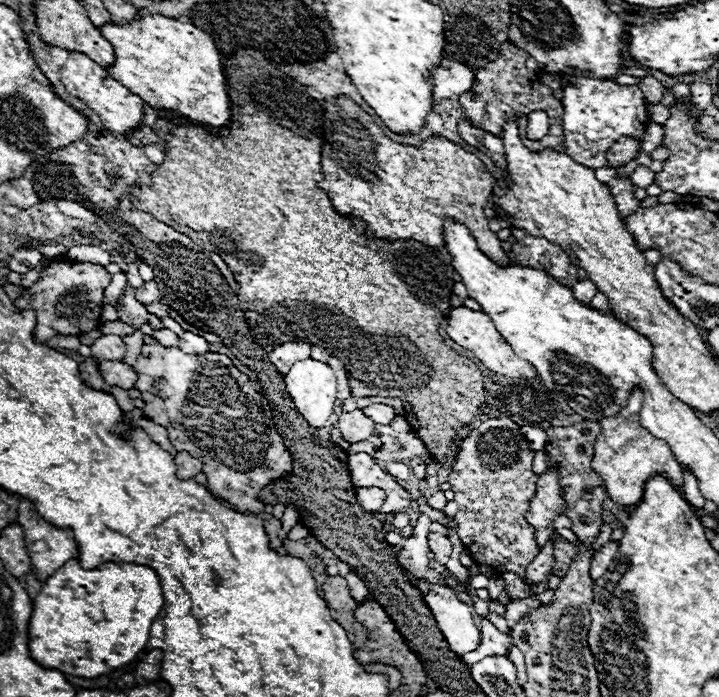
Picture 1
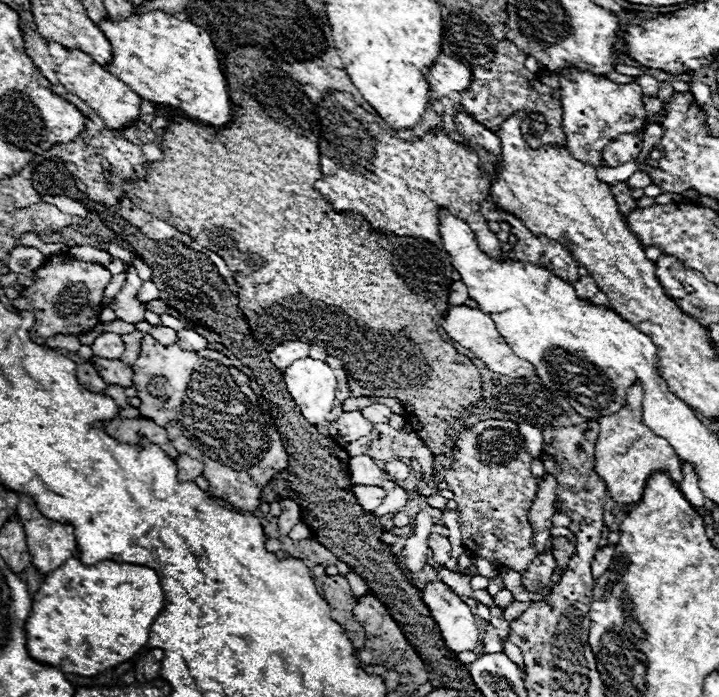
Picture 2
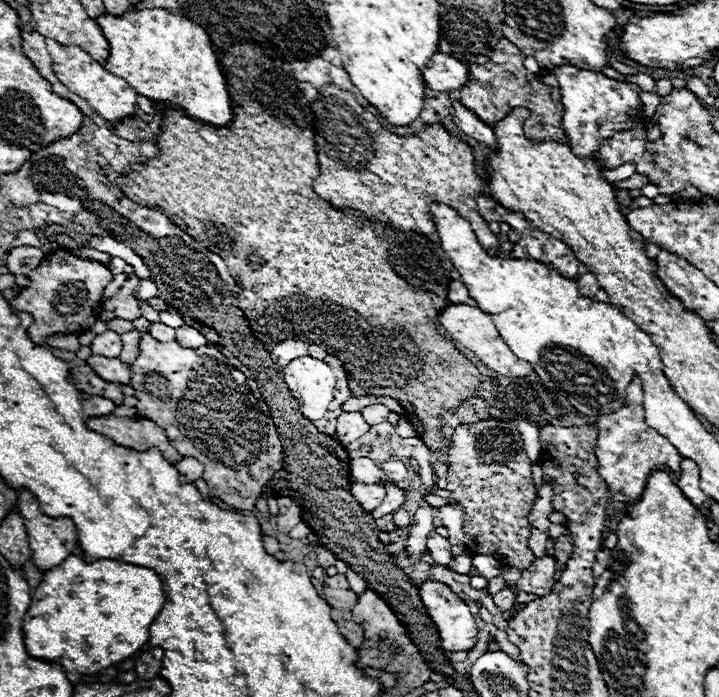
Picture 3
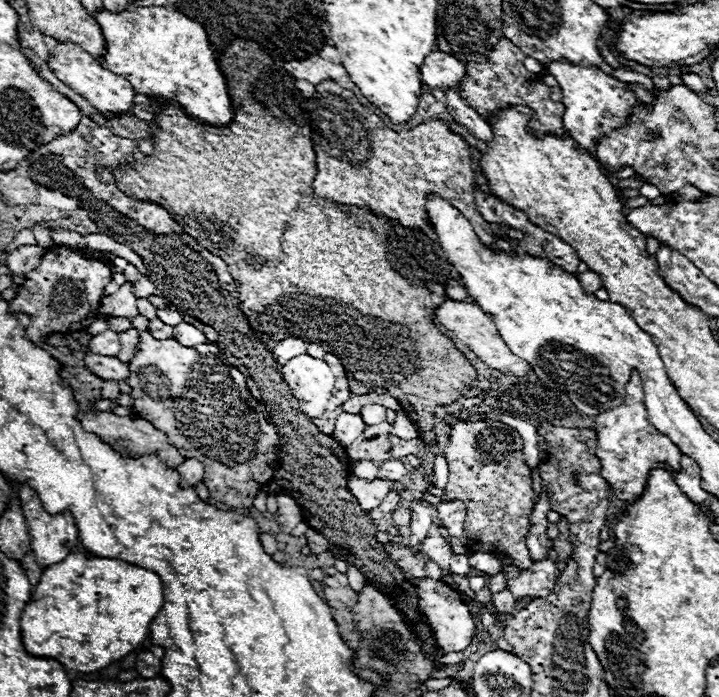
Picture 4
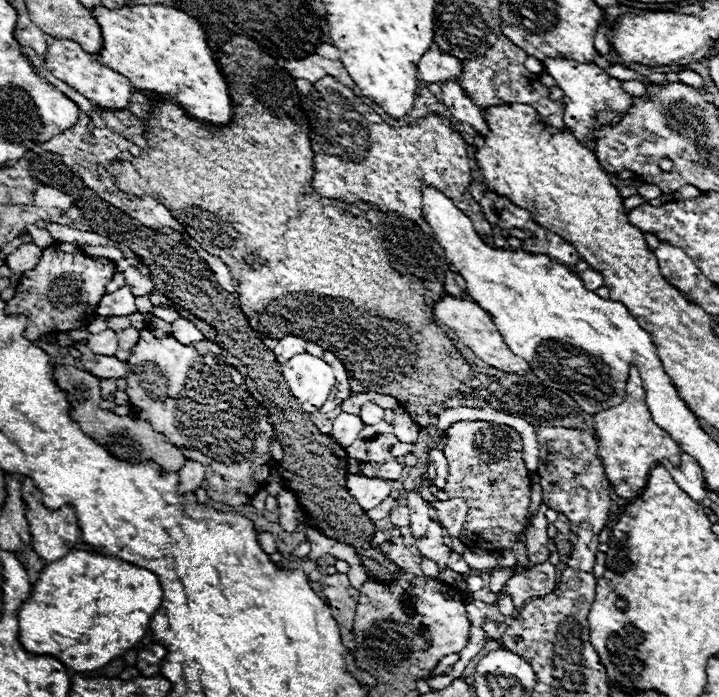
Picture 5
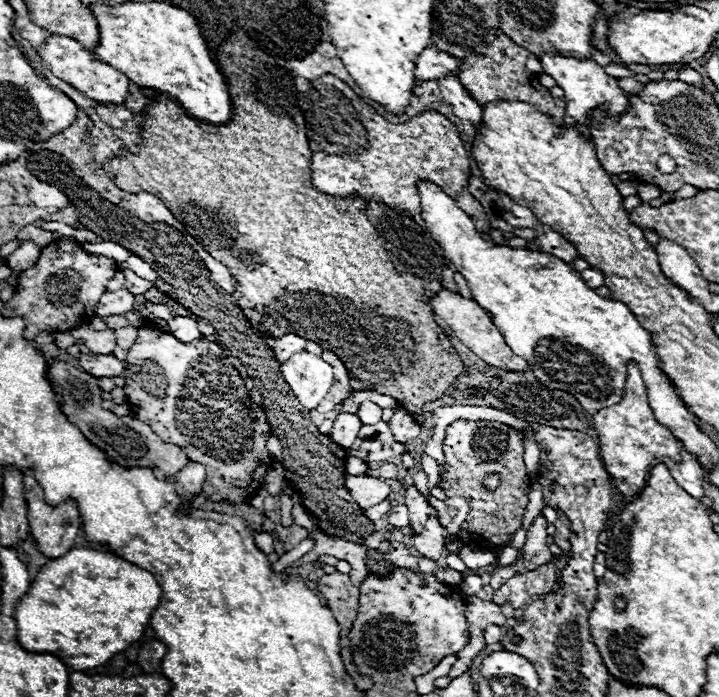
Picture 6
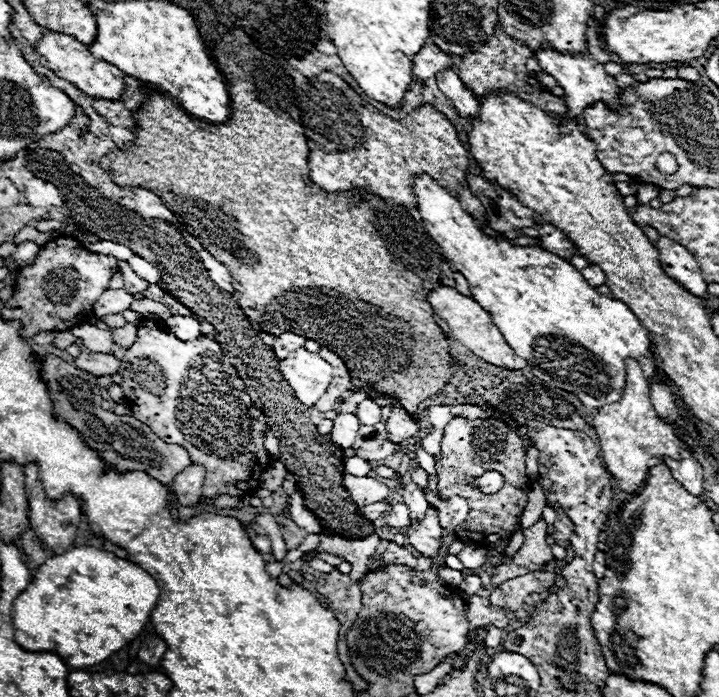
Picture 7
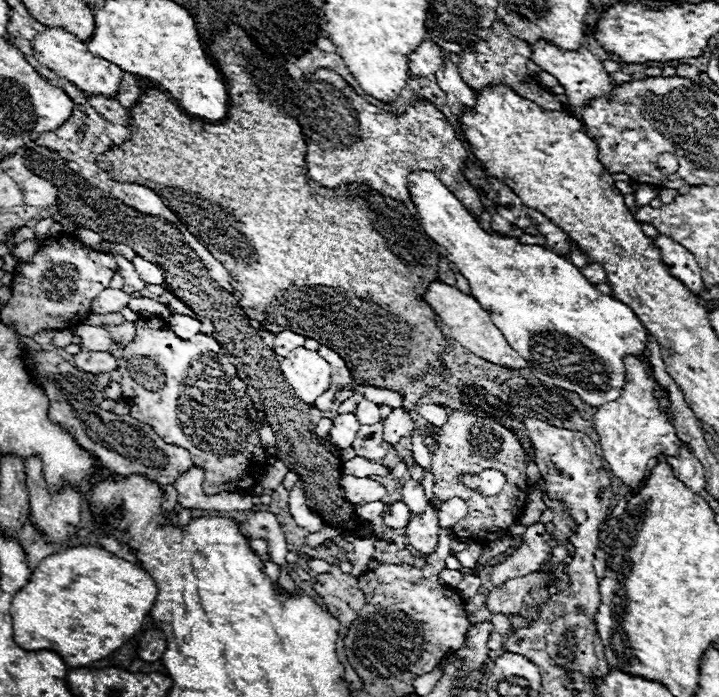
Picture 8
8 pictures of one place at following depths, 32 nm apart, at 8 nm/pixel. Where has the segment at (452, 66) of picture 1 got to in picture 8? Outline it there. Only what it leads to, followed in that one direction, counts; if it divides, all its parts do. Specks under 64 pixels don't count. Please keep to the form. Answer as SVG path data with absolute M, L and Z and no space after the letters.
M424 40L414 52L410 52L410 72L414 76L434 74L442 66L442 50L432 40Z

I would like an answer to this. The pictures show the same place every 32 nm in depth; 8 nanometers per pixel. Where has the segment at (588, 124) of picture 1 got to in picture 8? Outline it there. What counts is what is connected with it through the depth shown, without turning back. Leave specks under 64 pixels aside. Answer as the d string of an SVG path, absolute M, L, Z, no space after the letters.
M540 38L534 46L530 46L530 52L532 52L532 62L536 62L542 70L552 74L566 88L566 96L570 100L572 112L574 112L574 108L584 106L584 102L588 102L590 98L606 96L614 88L614 82L608 76L608 72L604 70L602 62L584 46L578 50L562 50L556 44L552 44L550 40Z

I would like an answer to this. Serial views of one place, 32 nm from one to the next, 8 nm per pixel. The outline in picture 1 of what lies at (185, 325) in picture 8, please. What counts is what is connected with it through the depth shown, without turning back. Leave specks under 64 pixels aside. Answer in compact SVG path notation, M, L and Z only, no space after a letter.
M184 332L184 334L180 336L180 344L178 344L178 346L182 346L182 350L186 350L186 352L190 352L190 354L202 354L202 352L210 350L208 342L206 342L202 336L194 334L194 332Z

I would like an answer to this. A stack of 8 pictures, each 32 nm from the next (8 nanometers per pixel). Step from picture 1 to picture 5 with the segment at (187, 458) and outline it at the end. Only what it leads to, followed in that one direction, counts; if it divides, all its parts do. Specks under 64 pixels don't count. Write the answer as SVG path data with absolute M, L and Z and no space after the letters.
M188 460L182 470L178 470L178 492L196 492L204 480L204 466L200 462Z

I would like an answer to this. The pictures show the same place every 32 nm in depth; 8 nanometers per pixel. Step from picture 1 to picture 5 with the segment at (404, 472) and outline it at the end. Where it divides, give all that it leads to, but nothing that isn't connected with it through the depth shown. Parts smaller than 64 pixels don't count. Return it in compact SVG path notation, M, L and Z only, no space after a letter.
M382 464L380 466L380 478L386 478L386 480L398 480L400 474L402 474L402 466L400 464Z

